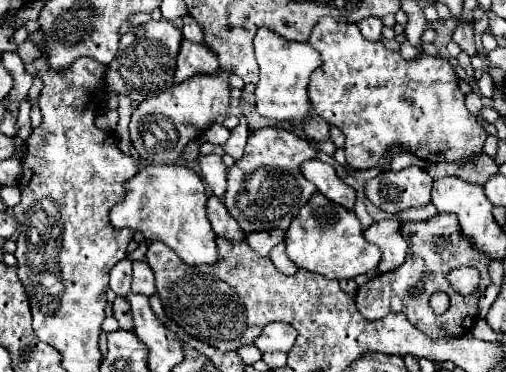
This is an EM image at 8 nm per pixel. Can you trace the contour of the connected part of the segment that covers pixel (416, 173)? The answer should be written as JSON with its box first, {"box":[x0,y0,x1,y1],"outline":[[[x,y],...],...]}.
{"box":[365,166,433,214],"outline":[[[409,166],[399,172],[383,170],[365,182],[365,196],[377,208],[395,214],[399,210],[429,204],[433,178],[419,166]]]}

